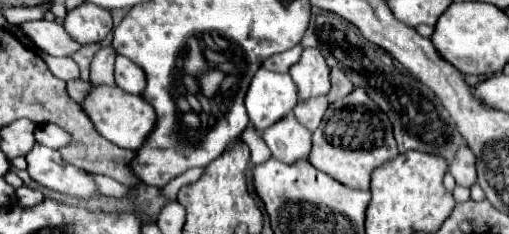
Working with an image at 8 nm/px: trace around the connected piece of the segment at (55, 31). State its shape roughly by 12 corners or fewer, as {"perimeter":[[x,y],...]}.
{"perimeter":[[57,22],[19,26],[37,48],[71,56],[81,48]]}

